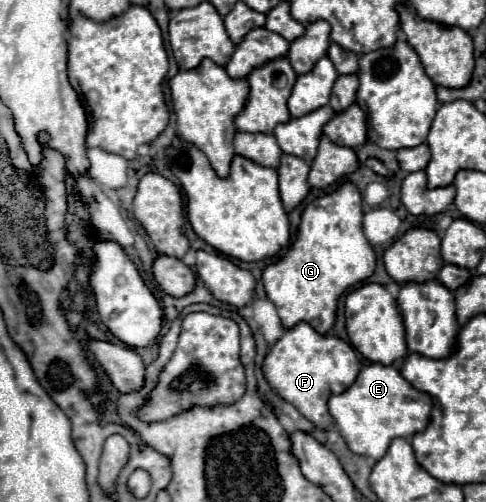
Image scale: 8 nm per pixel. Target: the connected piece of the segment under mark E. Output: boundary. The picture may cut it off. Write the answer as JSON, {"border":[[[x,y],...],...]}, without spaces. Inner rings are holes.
{"border":[[[383,364],[361,368],[357,380],[345,392],[331,396],[327,406],[347,446],[355,454],[363,454],[373,460],[379,460],[387,452],[393,438],[411,438],[413,434],[423,432],[431,414],[431,398],[417,392],[395,366]]]}

